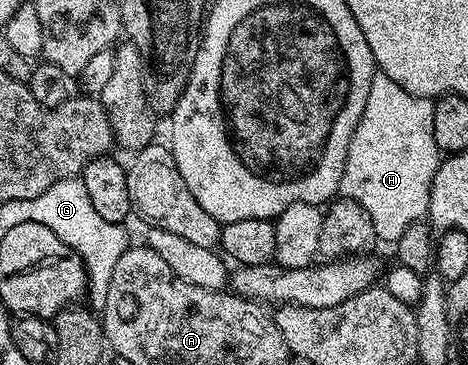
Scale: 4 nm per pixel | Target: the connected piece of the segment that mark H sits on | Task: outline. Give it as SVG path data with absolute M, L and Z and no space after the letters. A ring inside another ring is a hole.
M380 73L374 74L371 81L371 93L367 93L367 105L363 109L363 117L359 117L359 125L355 129L355 133L351 137L351 145L347 149L347 161L343 165L343 177L341 178L340 194L347 199L353 199L359 205L363 205L363 209L367 209L367 217L371 217L371 225L375 225L375 233L378 240L389 242L389 245L396 244L399 237L403 237L403 229L407 229L407 225L412 223L420 223L426 218L429 210L429 194L431 193L431 185L435 181L435 173L437 168L443 162L443 152L437 147L435 141L435 113L433 112L433 99L424 99L418 95L407 93L407 89L403 89L403 85L395 85L395 81L391 81L391 77Z

